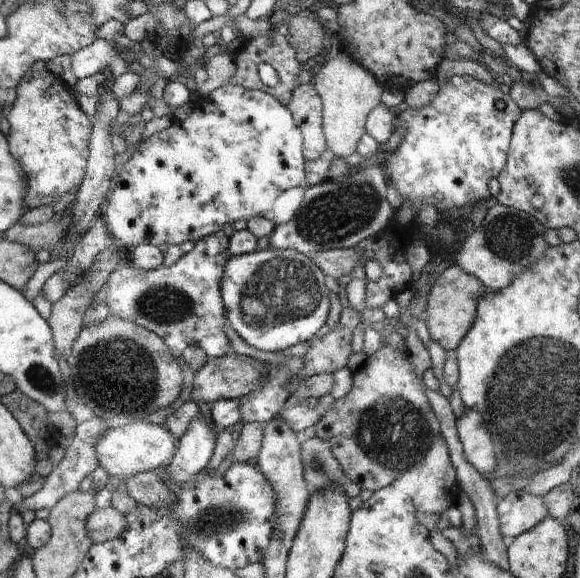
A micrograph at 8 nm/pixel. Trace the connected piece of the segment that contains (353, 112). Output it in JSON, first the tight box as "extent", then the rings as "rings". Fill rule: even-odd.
{"extent":[312,49,384,160],"rings":[[[338,49],[338,54],[321,61],[322,69],[313,78],[312,85],[324,101],[324,129],[326,144],[334,156],[346,160],[360,145],[364,137],[364,121],[373,109],[381,103],[384,89],[376,77],[346,49]]]}

